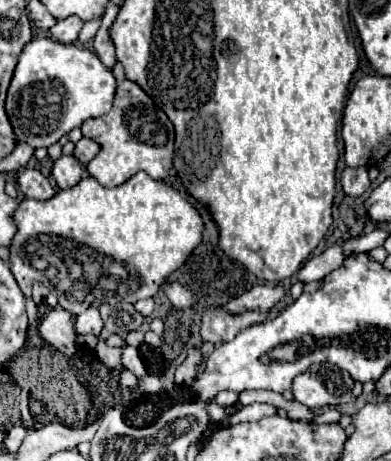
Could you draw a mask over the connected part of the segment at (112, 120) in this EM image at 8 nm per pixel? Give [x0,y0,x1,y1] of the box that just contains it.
[82,62,174,188]

